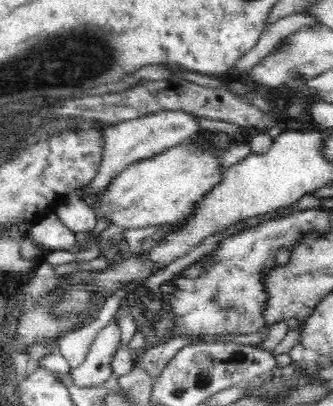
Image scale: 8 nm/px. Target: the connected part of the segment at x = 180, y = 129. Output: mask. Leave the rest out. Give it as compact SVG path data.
M163 110L148 113L137 119L125 120L116 124L112 124L104 129L105 146L101 165L97 169L97 175L91 179L89 185L79 187L79 192L85 192L83 200L89 204L89 208L93 209L98 204L98 197L106 190L117 174L120 174L127 166L141 159L149 158L152 155L159 155L167 151L167 149L179 146L184 143L185 139L191 137L193 133L199 131L199 121L195 114L189 112Z

